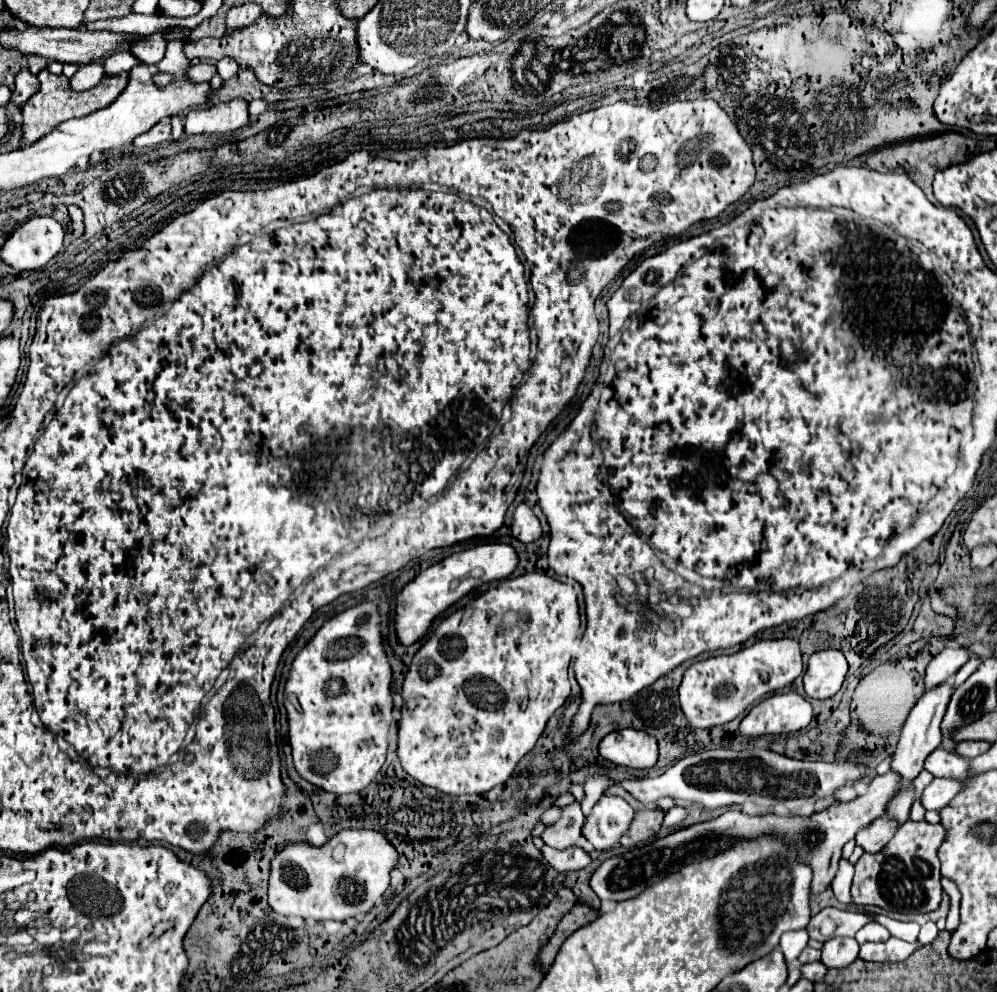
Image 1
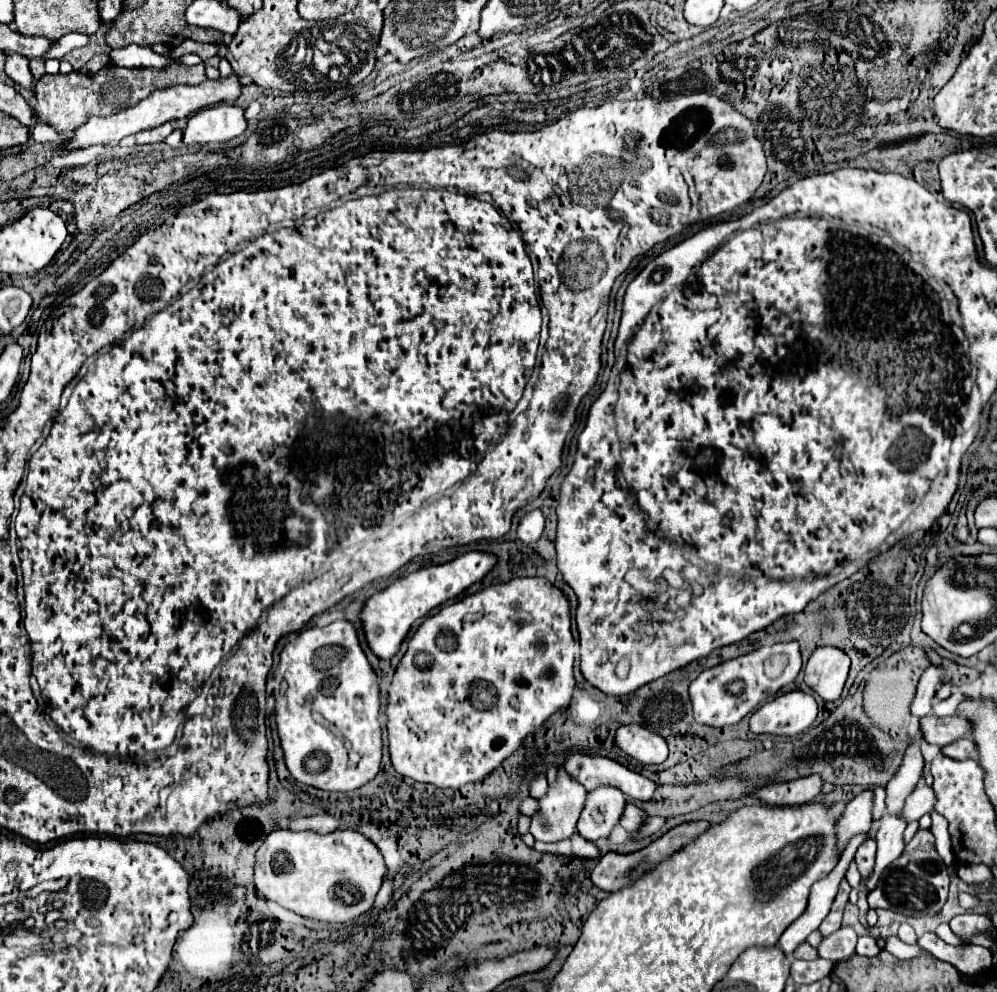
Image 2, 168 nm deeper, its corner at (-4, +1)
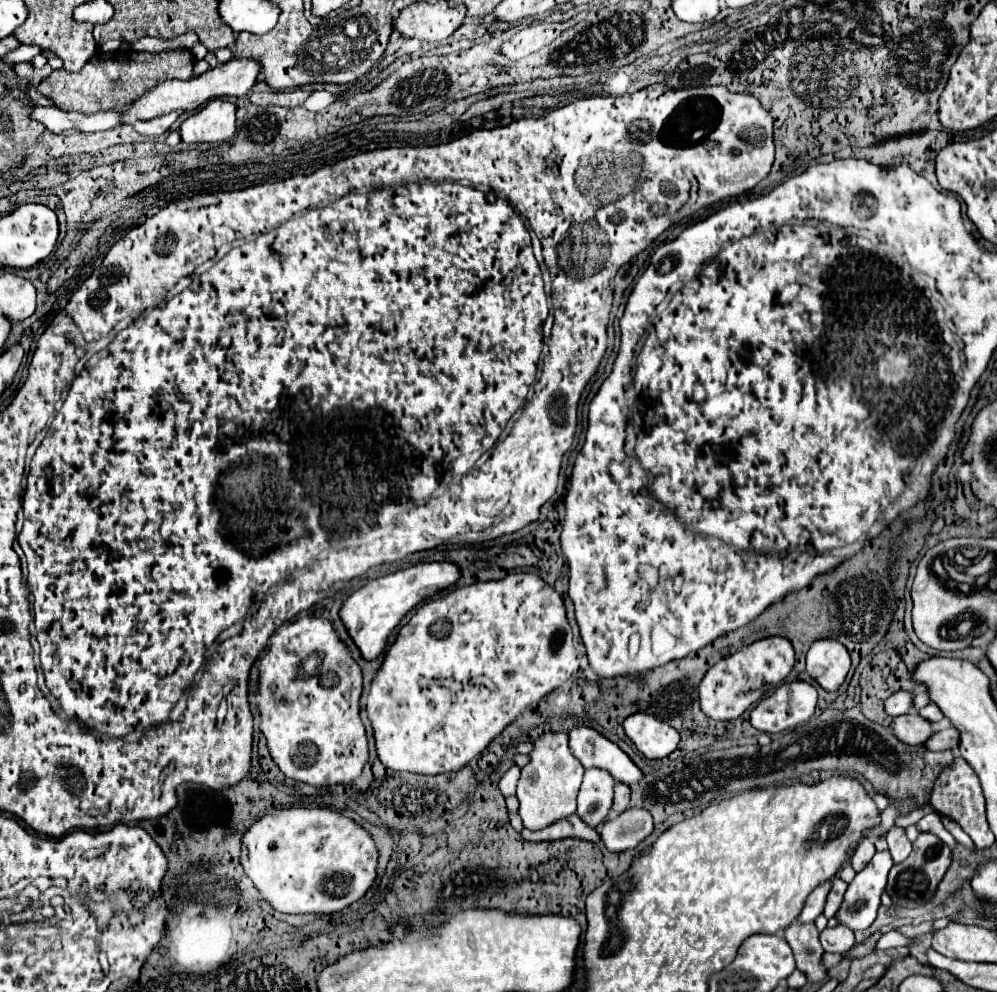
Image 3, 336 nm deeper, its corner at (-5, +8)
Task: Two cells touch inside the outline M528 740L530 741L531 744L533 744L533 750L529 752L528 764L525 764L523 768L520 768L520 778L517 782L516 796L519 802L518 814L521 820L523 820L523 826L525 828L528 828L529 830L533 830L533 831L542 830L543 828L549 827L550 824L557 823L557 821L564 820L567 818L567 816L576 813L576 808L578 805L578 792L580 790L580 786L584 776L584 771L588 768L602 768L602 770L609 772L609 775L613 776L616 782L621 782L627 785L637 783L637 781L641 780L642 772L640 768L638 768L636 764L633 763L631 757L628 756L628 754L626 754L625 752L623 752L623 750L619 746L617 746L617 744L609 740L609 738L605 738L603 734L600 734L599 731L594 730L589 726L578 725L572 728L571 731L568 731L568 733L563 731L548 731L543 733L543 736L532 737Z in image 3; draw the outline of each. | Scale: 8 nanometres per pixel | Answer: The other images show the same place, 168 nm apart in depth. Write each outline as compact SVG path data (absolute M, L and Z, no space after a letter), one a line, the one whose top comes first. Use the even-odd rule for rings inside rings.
M578 725L568 731L569 749L583 768L602 768L613 776L616 782L631 785L641 780L642 772L623 750L609 738L589 726Z
M548 731L543 736L528 740L533 744L533 750L529 752L528 764L520 768L516 796L519 802L518 814L523 820L523 826L536 831L576 813L578 792L586 769L569 749L568 733Z

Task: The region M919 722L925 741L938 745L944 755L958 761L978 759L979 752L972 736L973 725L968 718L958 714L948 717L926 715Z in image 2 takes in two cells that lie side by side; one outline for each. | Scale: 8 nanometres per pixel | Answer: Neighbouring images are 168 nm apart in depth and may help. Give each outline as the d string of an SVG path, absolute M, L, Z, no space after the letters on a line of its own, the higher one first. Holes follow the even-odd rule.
M958 714L948 717L926 715L919 722L919 730L922 731L925 741L940 748L958 739L973 738L973 725L968 718Z
M962 738L954 741L954 743L946 744L946 747L941 747L941 753L958 761L971 758L978 759L979 756L976 742L973 742L973 738Z

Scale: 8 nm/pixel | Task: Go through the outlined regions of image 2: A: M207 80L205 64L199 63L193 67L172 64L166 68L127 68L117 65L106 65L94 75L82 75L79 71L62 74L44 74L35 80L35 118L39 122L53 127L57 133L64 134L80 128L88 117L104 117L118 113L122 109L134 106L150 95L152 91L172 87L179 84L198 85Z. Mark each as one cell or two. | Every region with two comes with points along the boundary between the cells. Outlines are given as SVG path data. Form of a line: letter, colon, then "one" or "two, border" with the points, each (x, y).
A: one

